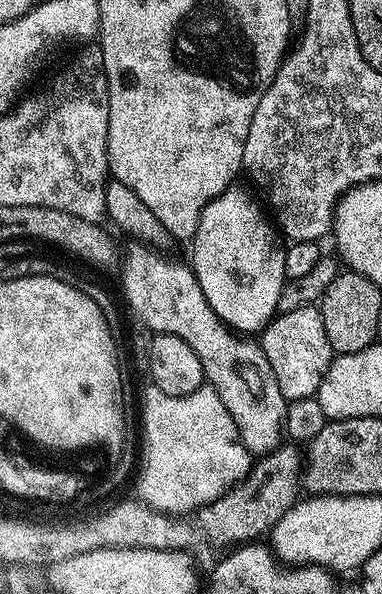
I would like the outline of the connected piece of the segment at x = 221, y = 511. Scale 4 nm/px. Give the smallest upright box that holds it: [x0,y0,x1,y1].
[199,443,306,543]

